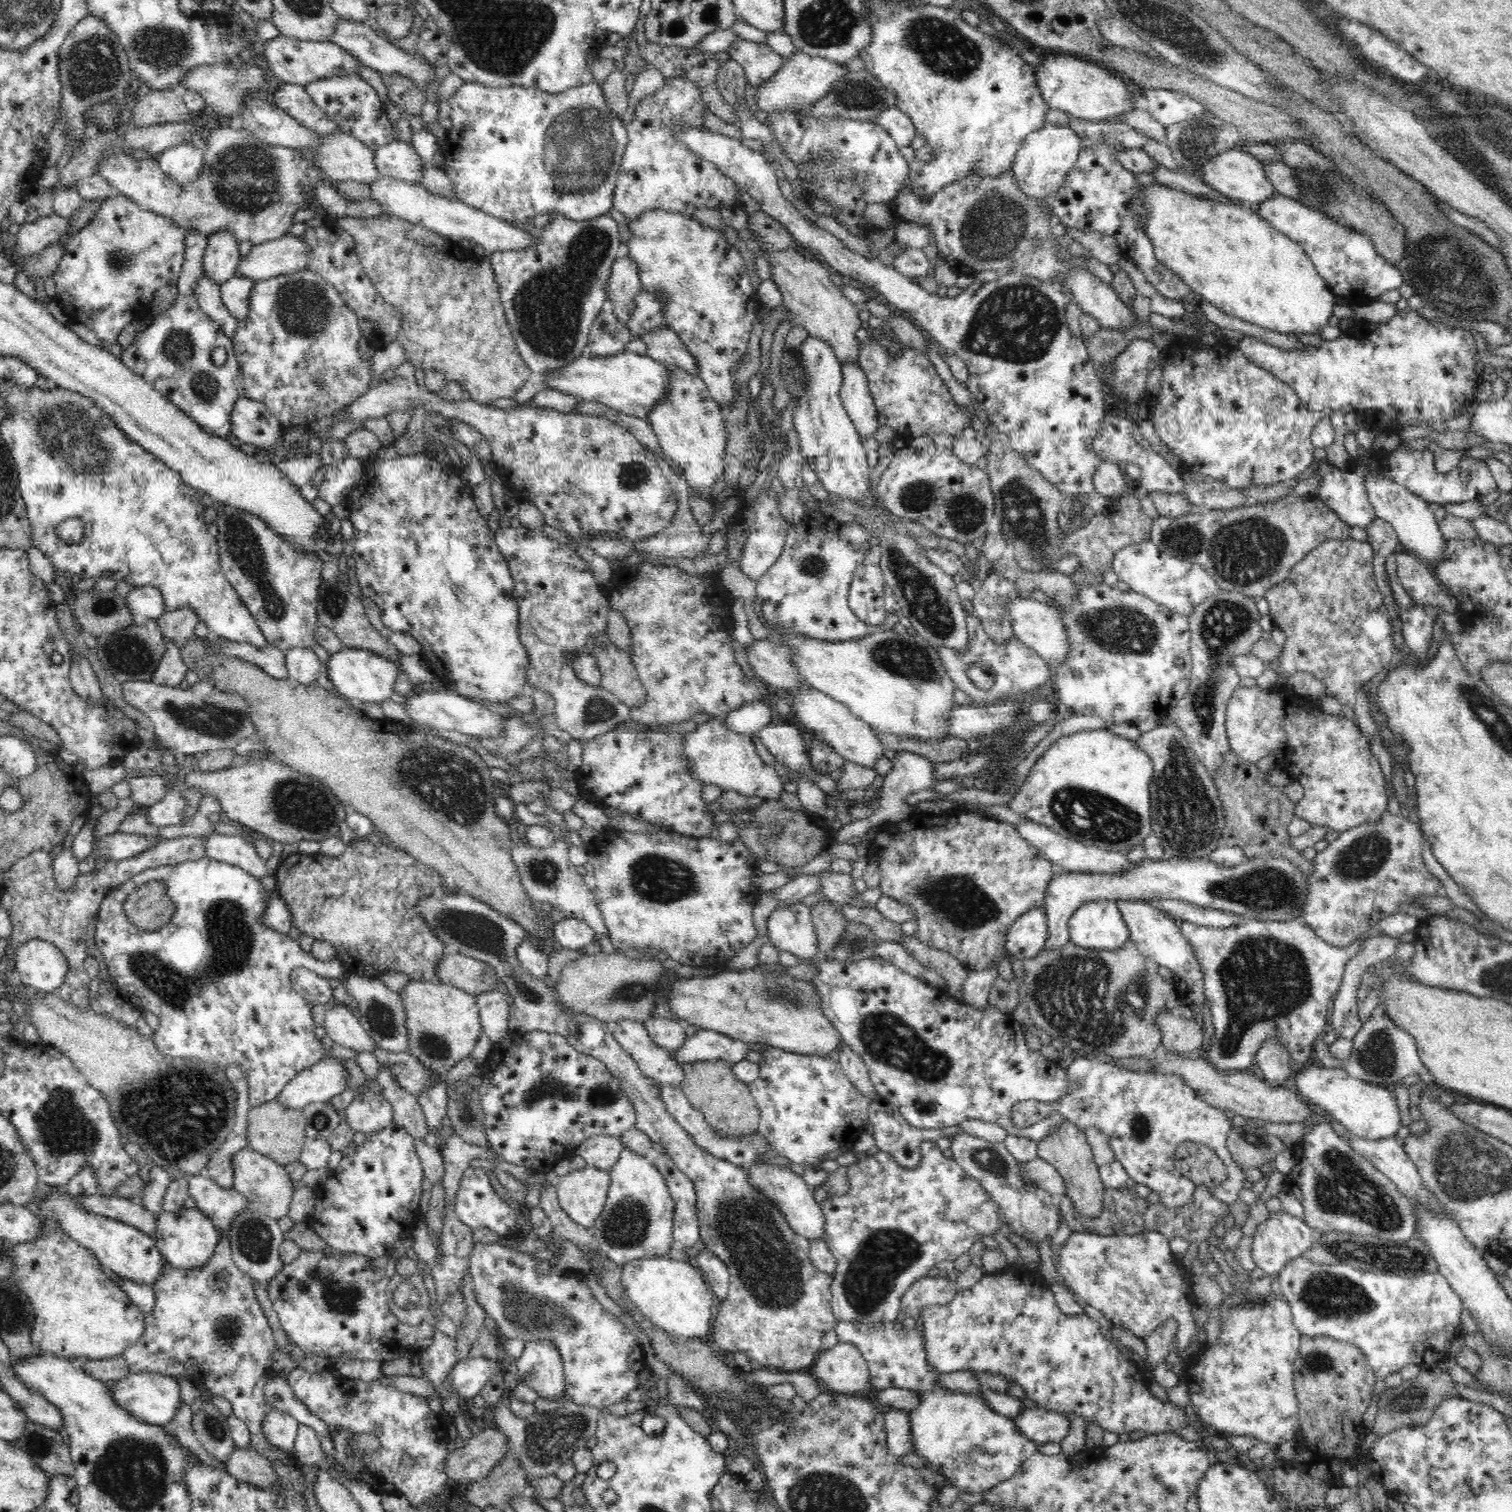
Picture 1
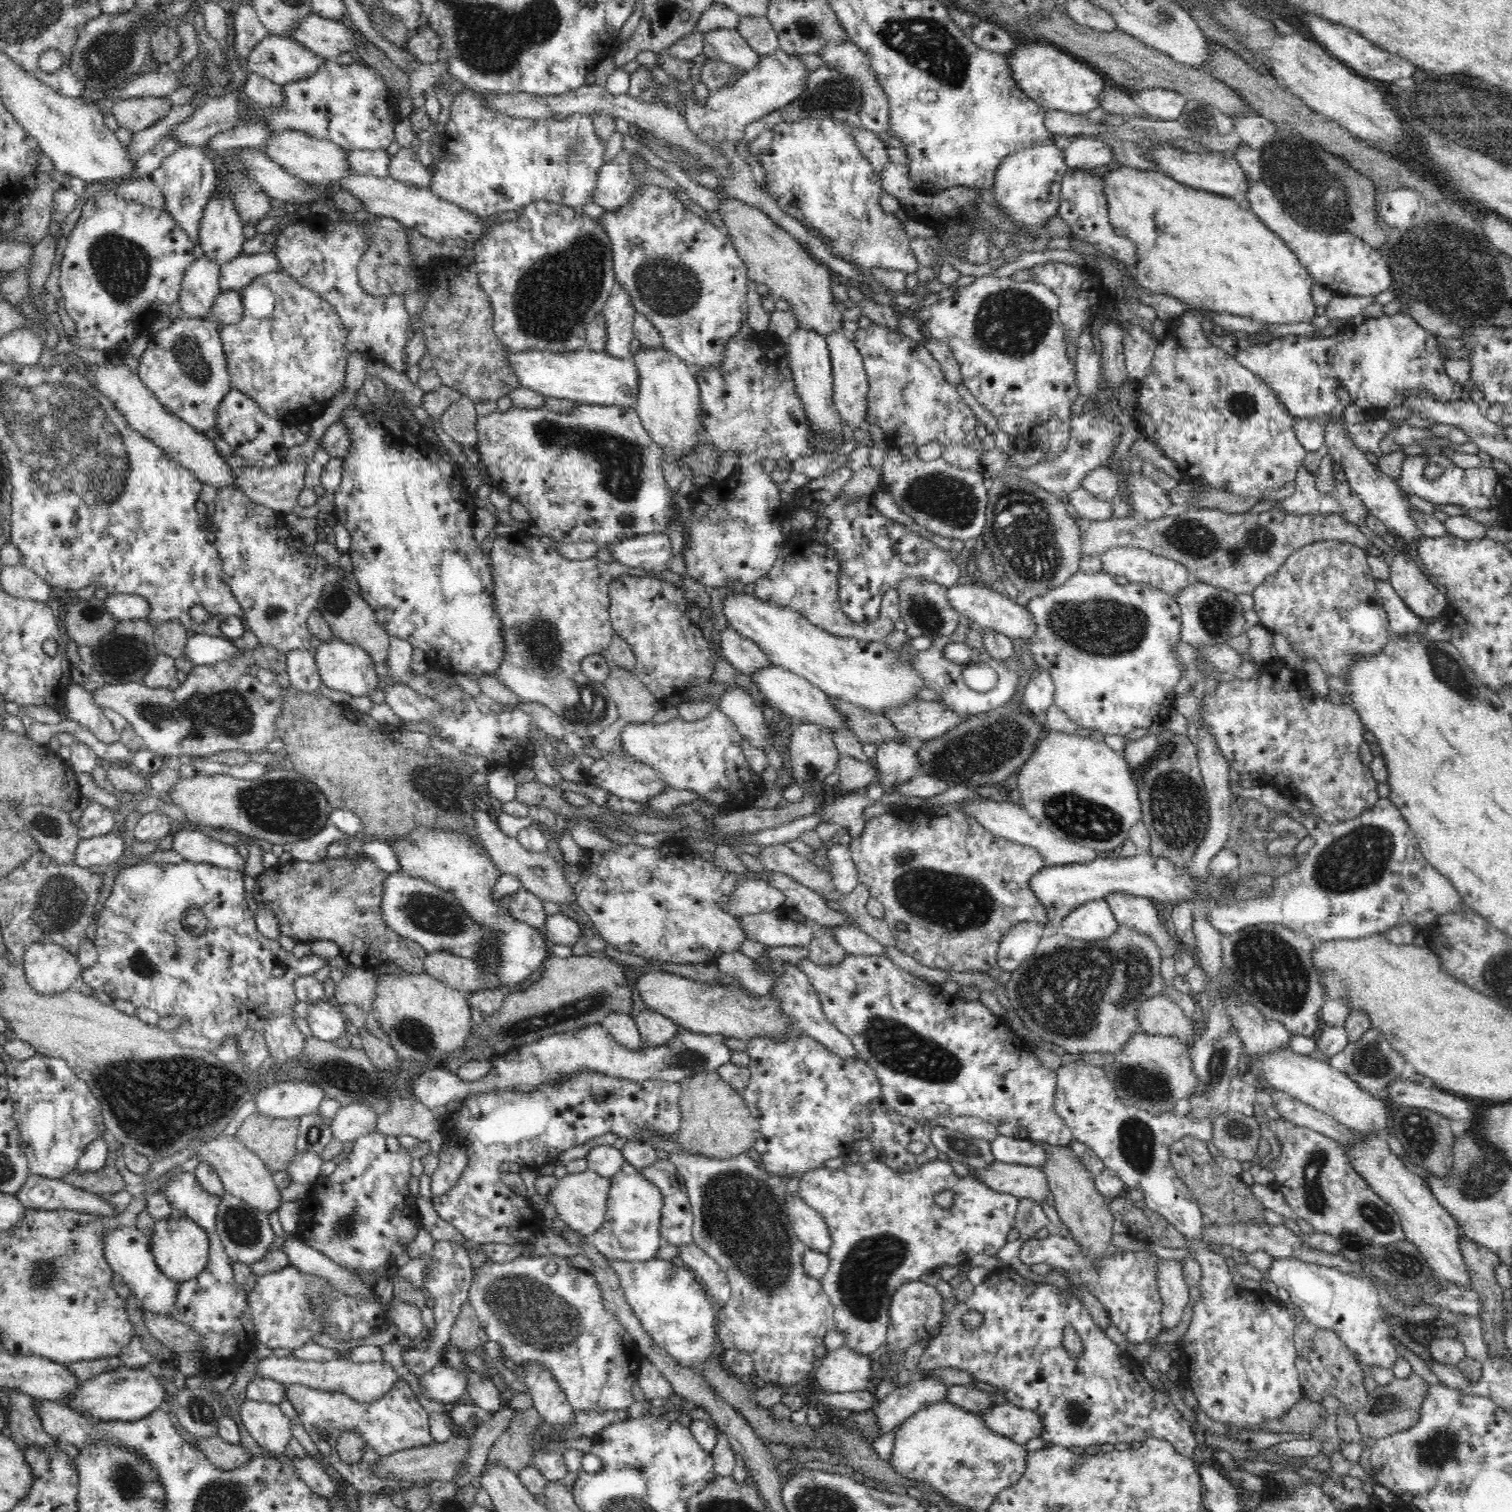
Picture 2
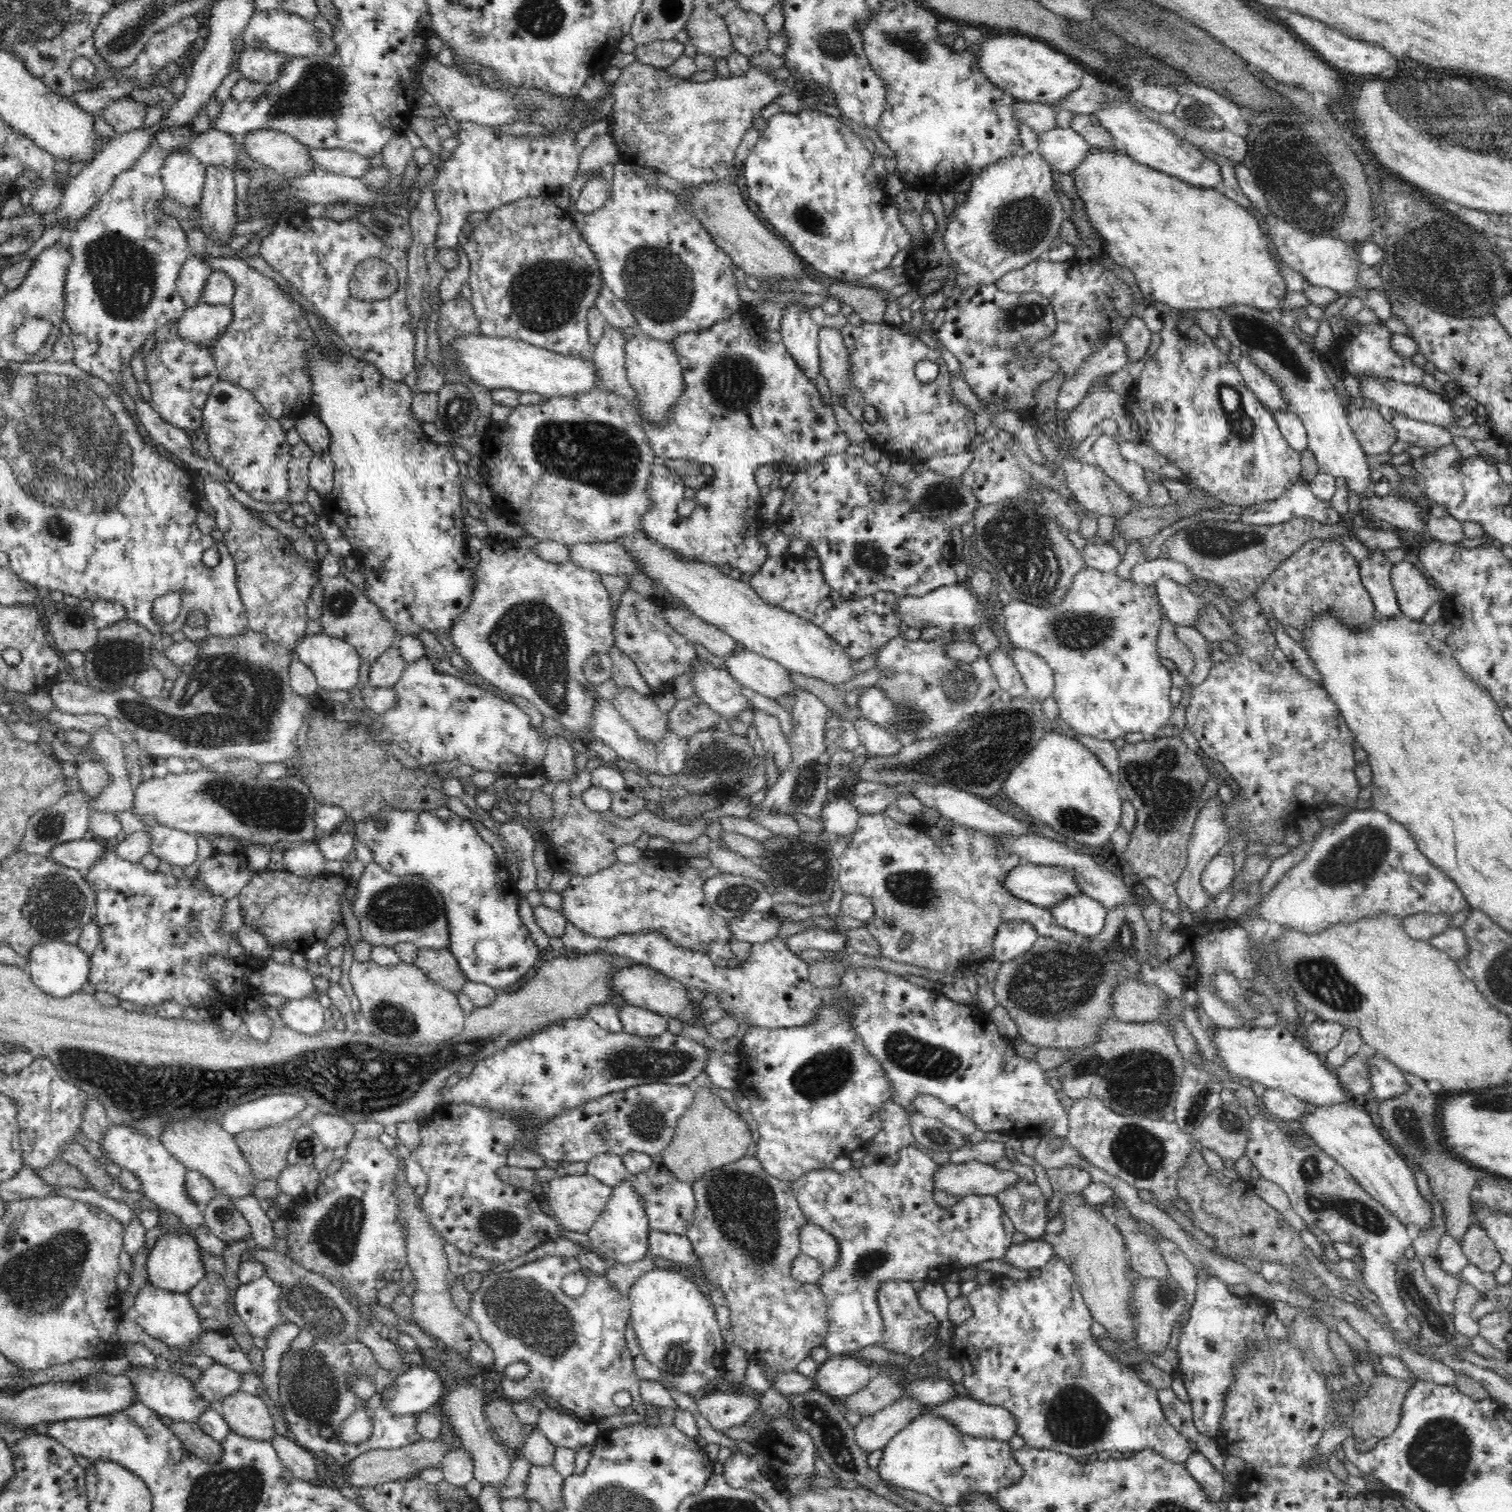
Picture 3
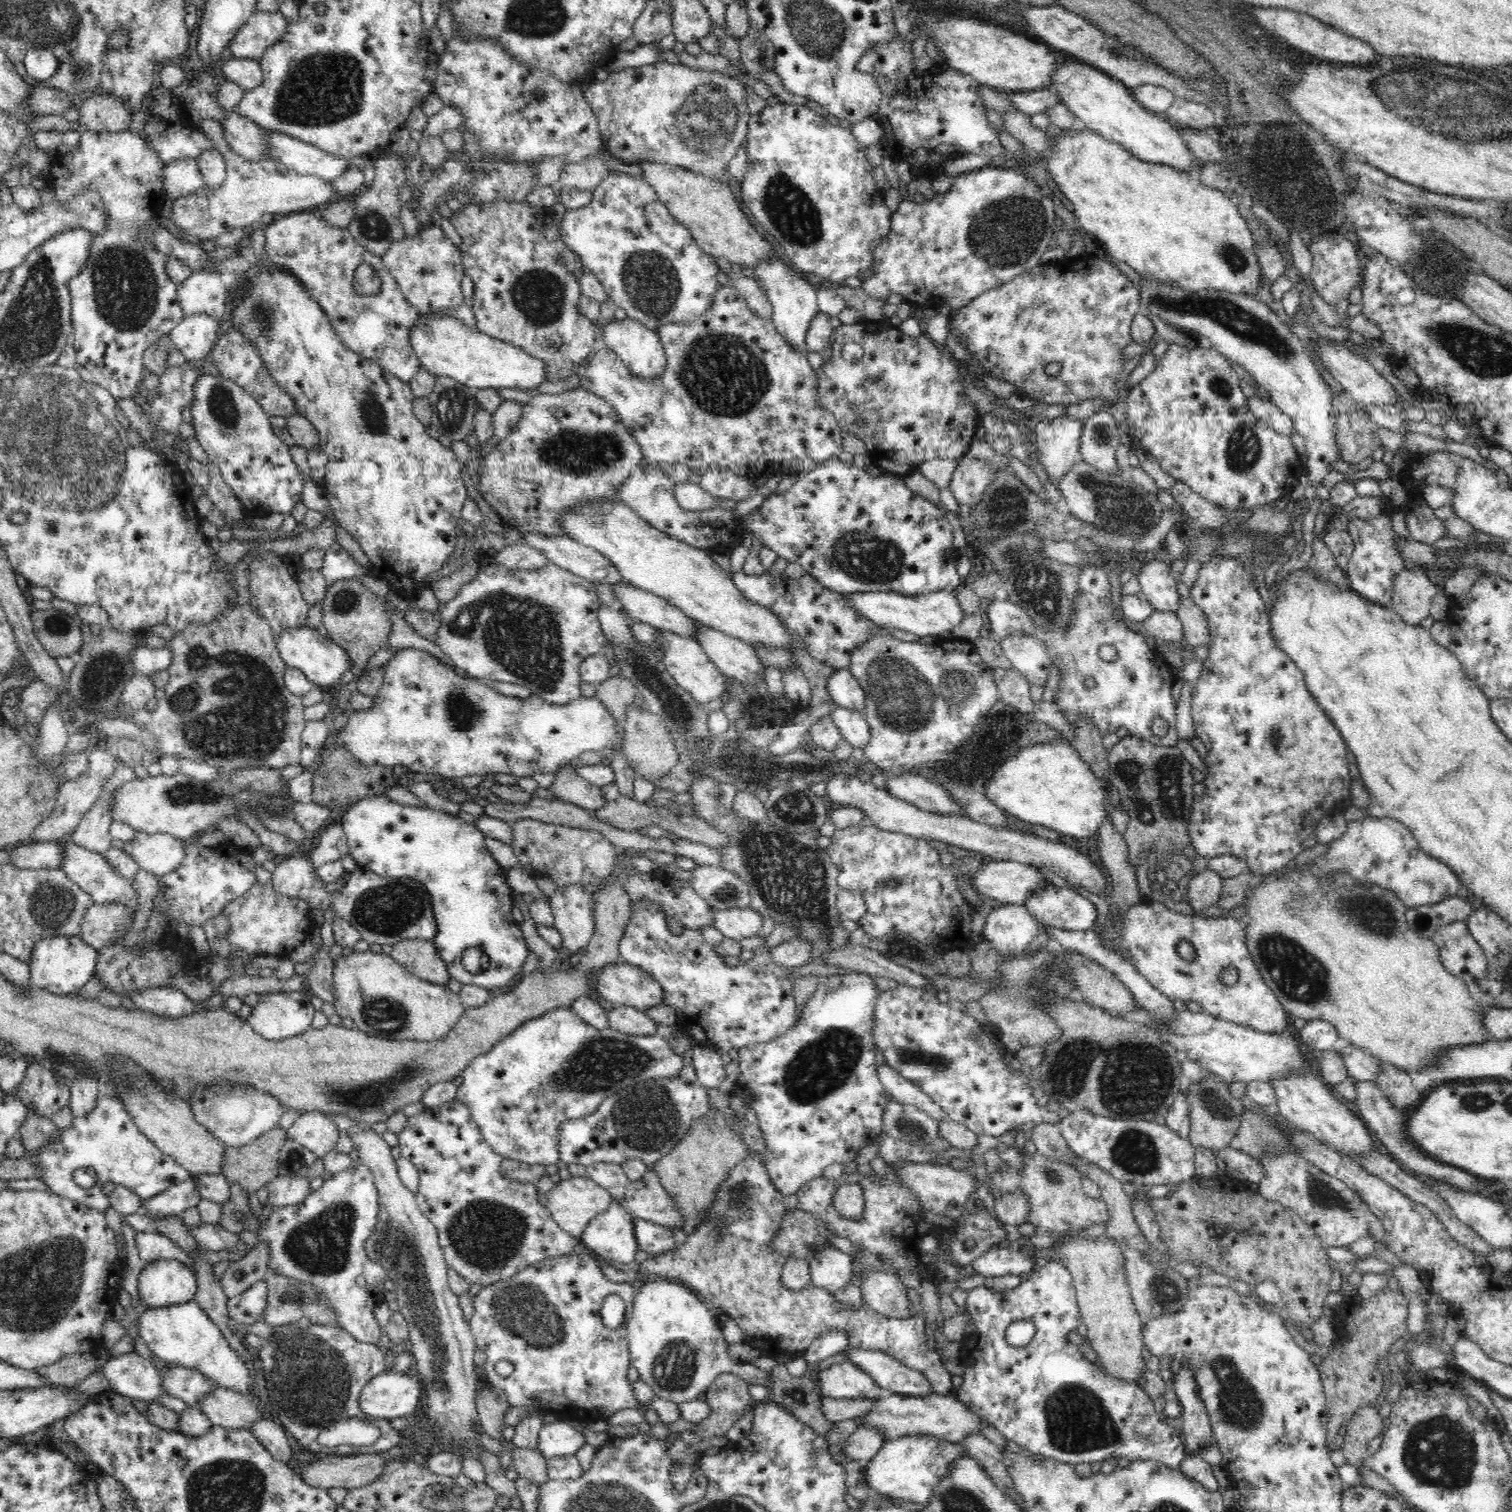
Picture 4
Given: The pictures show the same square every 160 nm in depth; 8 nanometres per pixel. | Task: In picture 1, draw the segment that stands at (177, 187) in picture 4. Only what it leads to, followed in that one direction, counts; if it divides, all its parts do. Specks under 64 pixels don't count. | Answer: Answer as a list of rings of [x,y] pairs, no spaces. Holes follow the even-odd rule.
[[[200,142],[194,146],[187,143],[160,153],[156,160],[164,174],[182,186],[188,186],[202,172],[204,153],[205,149]],[[190,229],[185,237],[184,266],[178,278],[176,302],[160,314],[136,336],[134,356],[124,354],[122,363],[149,382],[166,400],[175,404],[182,412],[194,419],[207,433],[226,438],[231,434],[231,412],[240,393],[237,389],[239,364],[233,347],[233,340],[222,335],[220,326],[199,307],[195,289],[205,272],[203,256],[207,238],[202,233]]]

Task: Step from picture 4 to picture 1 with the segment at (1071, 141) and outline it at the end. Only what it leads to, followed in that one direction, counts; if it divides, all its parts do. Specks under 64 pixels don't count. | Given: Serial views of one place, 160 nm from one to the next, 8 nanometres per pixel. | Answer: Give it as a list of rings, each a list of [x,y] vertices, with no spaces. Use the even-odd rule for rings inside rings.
[[[1155,183],[1147,186],[1141,185],[1141,191],[1139,192],[1139,203],[1137,208],[1143,210],[1145,218],[1145,233],[1150,238],[1153,248],[1155,249],[1155,257],[1158,262],[1162,263],[1168,270],[1171,270],[1174,274],[1177,274],[1179,278],[1203,301],[1207,301],[1216,308],[1224,311],[1230,316],[1242,319],[1243,321],[1267,328],[1273,331],[1278,331],[1284,334],[1292,333],[1306,333],[1316,334],[1323,326],[1328,324],[1328,320],[1333,315],[1332,308],[1336,306],[1335,294],[1326,281],[1318,274],[1313,262],[1309,259],[1306,251],[1302,245],[1294,242],[1293,239],[1288,238],[1285,234],[1278,232],[1267,220],[1264,220],[1260,215],[1254,213],[1250,207],[1240,206],[1240,204],[1234,204],[1230,201],[1214,201],[1212,199],[1206,199],[1188,193],[1170,188],[1169,186]]]

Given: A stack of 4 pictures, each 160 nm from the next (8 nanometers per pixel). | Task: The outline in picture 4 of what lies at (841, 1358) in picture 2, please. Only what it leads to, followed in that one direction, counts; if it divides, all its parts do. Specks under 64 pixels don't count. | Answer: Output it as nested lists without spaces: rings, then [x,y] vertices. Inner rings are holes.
[[[847,1360],[842,1364],[834,1363],[830,1367],[818,1372],[816,1377],[819,1394],[823,1397],[830,1397],[836,1400],[844,1398],[867,1398],[868,1400],[878,1400],[886,1392],[878,1383],[859,1366]]]

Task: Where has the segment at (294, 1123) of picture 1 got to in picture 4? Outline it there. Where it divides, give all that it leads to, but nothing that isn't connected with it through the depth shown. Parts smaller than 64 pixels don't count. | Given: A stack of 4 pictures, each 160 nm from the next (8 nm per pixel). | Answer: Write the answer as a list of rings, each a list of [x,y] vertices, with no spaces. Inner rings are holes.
[[[278,1126],[257,1137],[254,1142],[244,1146],[228,1146],[224,1149],[224,1160],[221,1173],[232,1184],[238,1184],[249,1194],[248,1208],[256,1214],[261,1215],[263,1205],[258,1201],[258,1190],[277,1177],[278,1157],[281,1148],[286,1144],[287,1131],[279,1129]]]

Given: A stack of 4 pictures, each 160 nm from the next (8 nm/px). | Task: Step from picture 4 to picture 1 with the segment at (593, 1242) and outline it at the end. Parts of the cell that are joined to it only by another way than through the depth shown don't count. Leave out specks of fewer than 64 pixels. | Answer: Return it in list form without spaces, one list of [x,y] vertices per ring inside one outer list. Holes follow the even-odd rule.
[[[624,1148],[609,1175],[605,1208],[589,1228],[599,1252],[616,1264],[625,1265],[644,1257],[658,1257],[677,1245],[673,1236],[674,1199],[660,1171],[645,1156]]]

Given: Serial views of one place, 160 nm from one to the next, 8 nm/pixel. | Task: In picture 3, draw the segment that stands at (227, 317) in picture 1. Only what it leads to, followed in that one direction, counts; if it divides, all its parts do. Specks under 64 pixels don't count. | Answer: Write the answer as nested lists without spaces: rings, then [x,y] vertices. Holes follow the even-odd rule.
[[[198,255],[190,256],[184,261],[179,272],[177,292],[182,295],[187,308],[200,303],[204,286],[213,272],[213,268]]]

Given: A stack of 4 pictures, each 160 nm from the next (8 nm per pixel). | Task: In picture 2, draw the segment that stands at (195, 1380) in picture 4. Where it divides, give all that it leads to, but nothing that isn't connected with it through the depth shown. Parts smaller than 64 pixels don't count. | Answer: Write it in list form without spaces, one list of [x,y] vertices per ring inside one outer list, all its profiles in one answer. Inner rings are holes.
[[[274,1354],[259,1360],[256,1367],[255,1378],[271,1378],[281,1382],[285,1386],[291,1384],[303,1384],[313,1389],[341,1392],[351,1396],[356,1402],[370,1404],[394,1388],[394,1383],[399,1378],[397,1370],[388,1363],[372,1362],[353,1362],[349,1359],[333,1359],[330,1361],[314,1361],[296,1359],[293,1356],[278,1358]]]

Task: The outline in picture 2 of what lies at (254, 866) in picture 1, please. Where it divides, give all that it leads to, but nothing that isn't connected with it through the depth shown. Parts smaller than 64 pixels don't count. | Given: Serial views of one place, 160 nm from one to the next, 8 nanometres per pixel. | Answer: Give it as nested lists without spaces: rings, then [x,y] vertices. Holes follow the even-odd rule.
[[[184,827],[180,830],[176,830],[171,848],[182,854],[184,861],[208,863],[213,864],[214,866],[220,866],[245,873],[244,867],[246,859],[236,851],[234,845],[213,840],[196,828]]]

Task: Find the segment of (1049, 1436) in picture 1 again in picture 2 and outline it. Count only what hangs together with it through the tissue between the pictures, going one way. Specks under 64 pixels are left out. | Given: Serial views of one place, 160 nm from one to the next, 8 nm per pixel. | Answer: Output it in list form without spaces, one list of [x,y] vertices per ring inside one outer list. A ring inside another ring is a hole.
[[[1012,1403],[992,1405],[978,1413],[990,1430],[1021,1445],[1040,1438],[1039,1434],[1045,1431],[1042,1419],[1035,1412]]]

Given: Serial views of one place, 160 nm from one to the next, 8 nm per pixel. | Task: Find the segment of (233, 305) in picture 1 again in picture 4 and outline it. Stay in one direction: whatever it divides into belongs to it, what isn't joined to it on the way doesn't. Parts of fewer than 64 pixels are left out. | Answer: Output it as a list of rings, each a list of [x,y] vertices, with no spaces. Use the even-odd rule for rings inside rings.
[[[204,314],[184,317],[170,332],[170,338],[188,363],[202,360],[218,340],[220,321]]]

